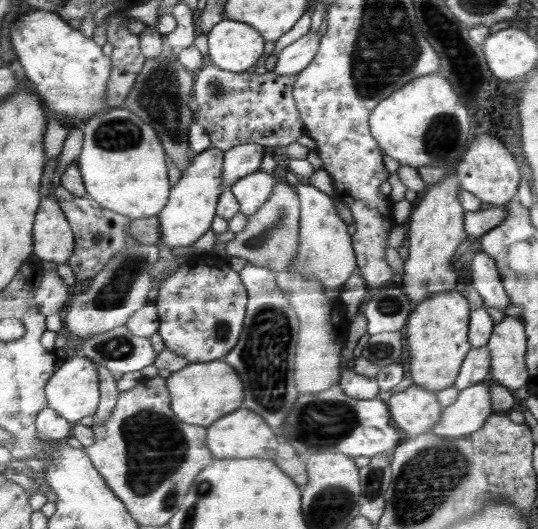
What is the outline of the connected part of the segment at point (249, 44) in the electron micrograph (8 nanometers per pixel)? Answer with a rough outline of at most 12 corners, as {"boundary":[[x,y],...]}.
{"boundary":[[224,18],[208,37],[209,61],[230,74],[262,56],[264,37]]}

